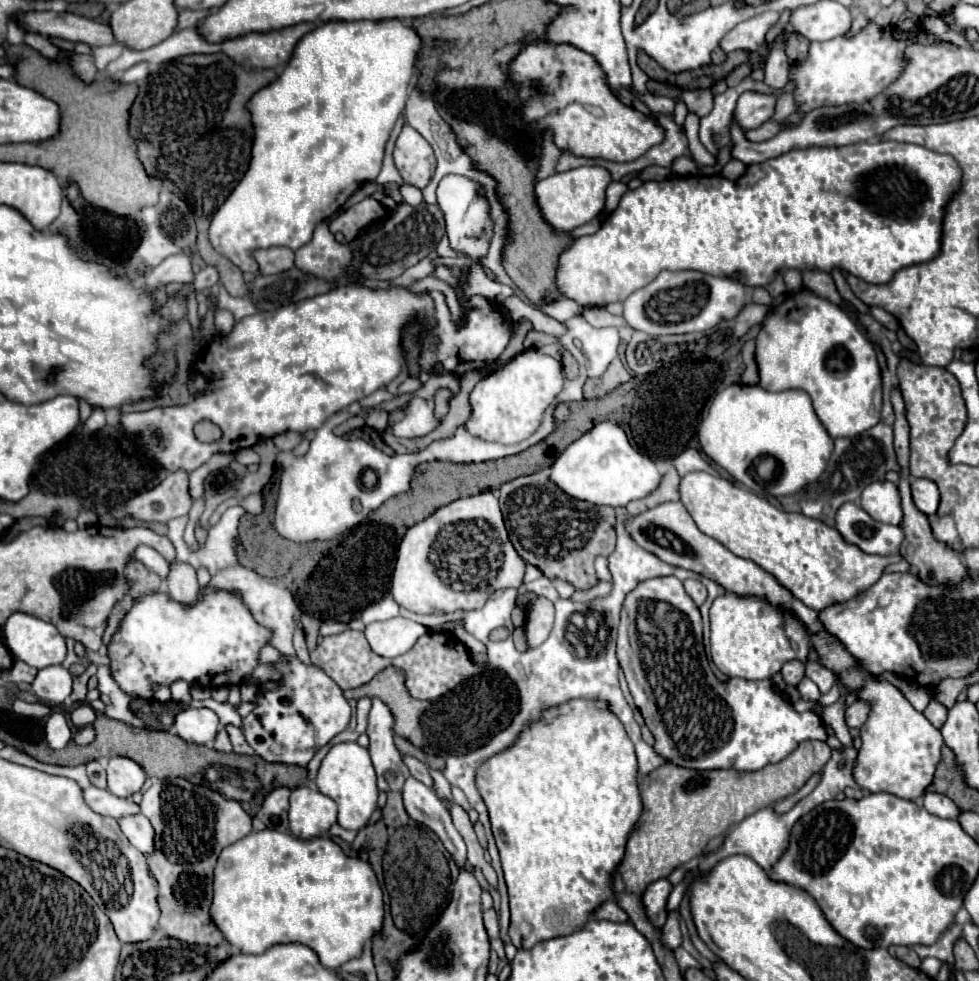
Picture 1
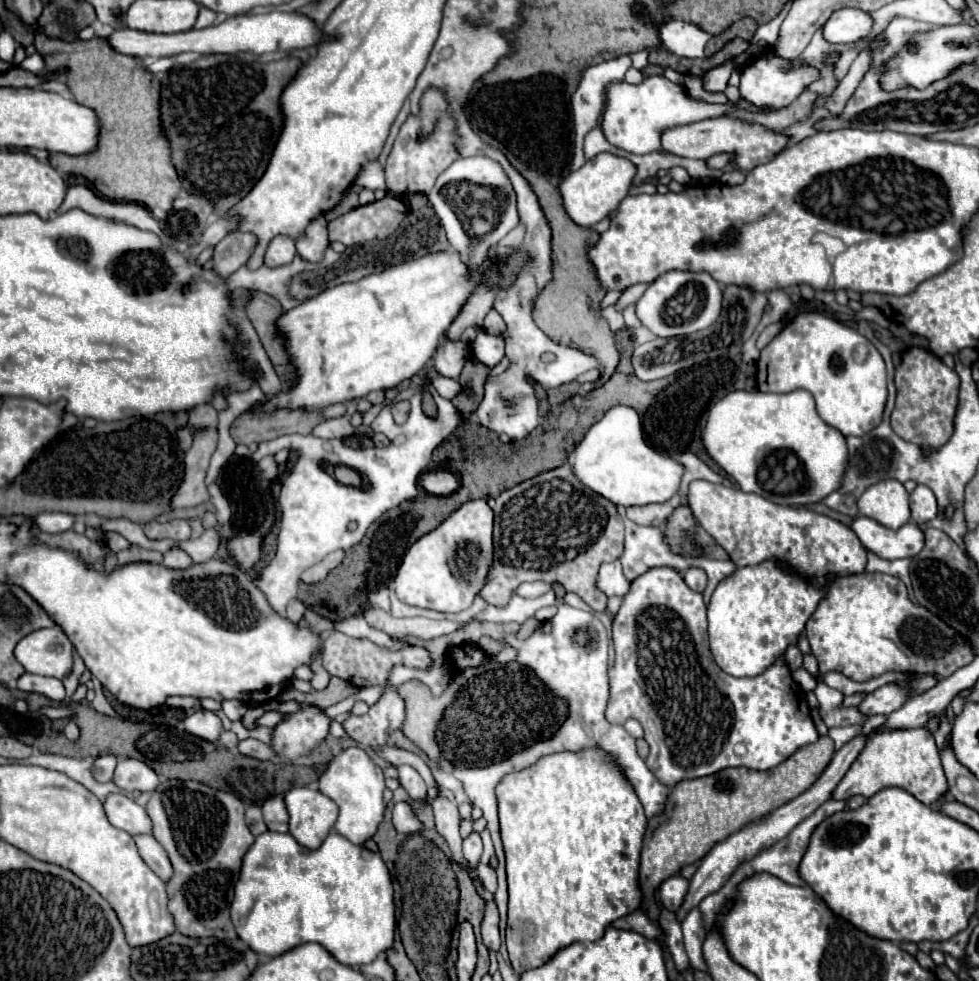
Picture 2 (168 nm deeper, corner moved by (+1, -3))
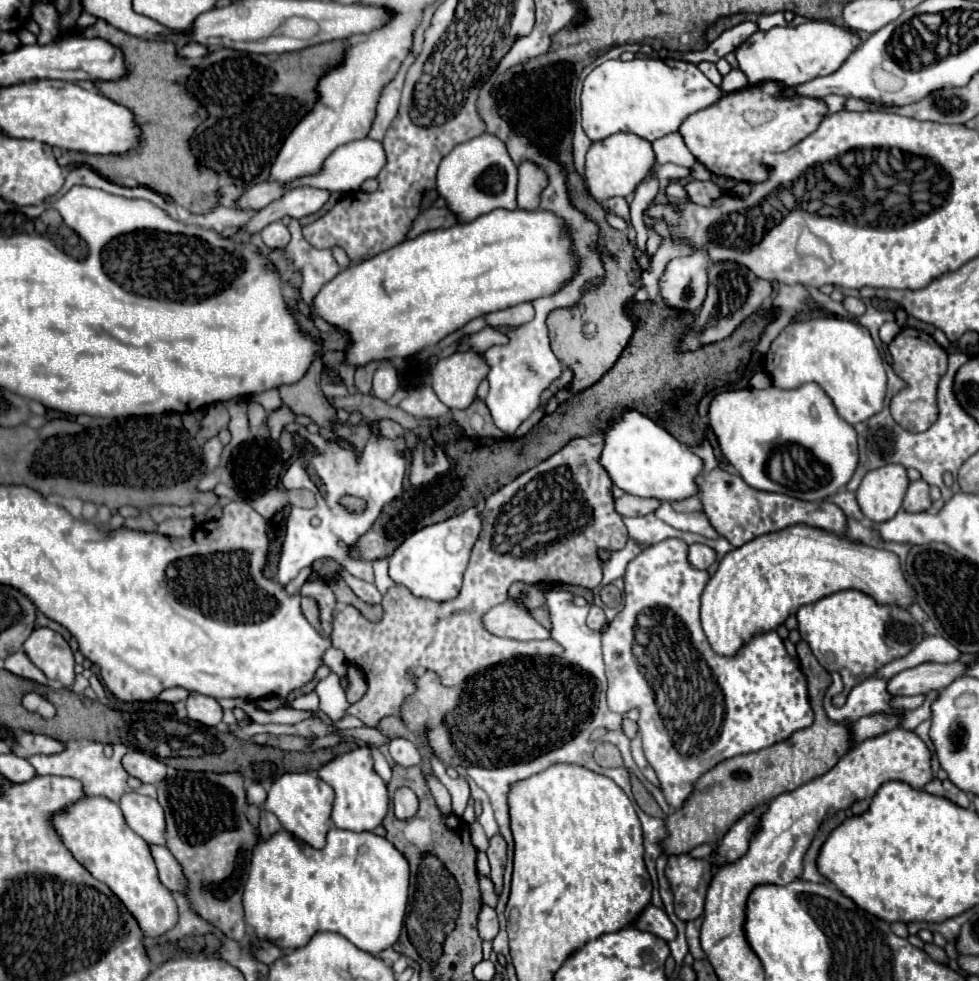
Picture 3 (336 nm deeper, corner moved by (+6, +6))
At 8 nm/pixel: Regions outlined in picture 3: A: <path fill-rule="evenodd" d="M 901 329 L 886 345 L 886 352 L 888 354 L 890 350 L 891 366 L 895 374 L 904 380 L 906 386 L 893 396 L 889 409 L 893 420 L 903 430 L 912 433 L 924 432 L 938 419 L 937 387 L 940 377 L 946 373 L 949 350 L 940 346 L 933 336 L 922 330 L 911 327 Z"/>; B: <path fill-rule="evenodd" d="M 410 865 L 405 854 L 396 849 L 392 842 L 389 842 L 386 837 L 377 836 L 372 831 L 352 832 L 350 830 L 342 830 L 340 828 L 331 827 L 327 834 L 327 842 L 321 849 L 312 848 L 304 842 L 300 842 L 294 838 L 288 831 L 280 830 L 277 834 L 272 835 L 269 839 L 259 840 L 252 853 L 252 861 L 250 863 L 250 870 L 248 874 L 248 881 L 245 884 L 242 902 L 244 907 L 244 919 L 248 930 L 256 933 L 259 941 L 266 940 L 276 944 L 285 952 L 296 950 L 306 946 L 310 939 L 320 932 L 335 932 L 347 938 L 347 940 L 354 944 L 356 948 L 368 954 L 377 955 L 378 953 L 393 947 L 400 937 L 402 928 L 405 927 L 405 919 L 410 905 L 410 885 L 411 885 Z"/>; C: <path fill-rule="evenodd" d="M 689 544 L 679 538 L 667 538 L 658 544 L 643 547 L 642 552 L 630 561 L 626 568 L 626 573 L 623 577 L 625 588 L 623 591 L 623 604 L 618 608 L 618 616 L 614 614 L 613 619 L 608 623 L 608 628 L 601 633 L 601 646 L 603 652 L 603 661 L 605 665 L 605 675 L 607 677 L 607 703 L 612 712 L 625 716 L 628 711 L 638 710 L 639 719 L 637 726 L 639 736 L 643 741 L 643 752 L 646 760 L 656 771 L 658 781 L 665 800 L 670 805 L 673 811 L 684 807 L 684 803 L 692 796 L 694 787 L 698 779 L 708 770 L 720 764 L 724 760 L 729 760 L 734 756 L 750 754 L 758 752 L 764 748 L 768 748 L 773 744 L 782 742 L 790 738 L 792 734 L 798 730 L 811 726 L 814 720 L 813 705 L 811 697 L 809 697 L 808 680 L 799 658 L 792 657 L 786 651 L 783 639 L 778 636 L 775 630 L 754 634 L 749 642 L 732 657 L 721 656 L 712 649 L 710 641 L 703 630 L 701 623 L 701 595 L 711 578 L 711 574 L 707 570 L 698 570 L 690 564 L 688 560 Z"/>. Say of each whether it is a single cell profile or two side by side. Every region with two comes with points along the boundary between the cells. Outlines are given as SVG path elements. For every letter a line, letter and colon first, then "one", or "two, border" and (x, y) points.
A: one
B: one
C: one

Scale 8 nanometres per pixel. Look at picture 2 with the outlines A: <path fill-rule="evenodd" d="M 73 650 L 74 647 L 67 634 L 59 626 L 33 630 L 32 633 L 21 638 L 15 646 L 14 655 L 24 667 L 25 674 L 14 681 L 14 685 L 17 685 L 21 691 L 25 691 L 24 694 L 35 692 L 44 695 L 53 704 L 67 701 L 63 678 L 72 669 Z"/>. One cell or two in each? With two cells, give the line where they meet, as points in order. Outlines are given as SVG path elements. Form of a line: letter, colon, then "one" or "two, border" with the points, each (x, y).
A: two, border (25, 672), (53, 676), (62, 680)

